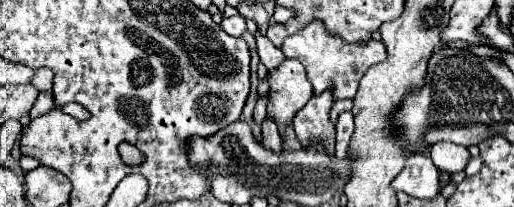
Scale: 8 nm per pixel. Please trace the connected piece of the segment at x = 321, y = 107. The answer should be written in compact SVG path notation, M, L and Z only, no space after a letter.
M331 92L311 96L311 100L295 114L293 128L301 144L307 144L311 136L325 138L329 152L335 150L335 126L329 120L329 110L333 106Z

